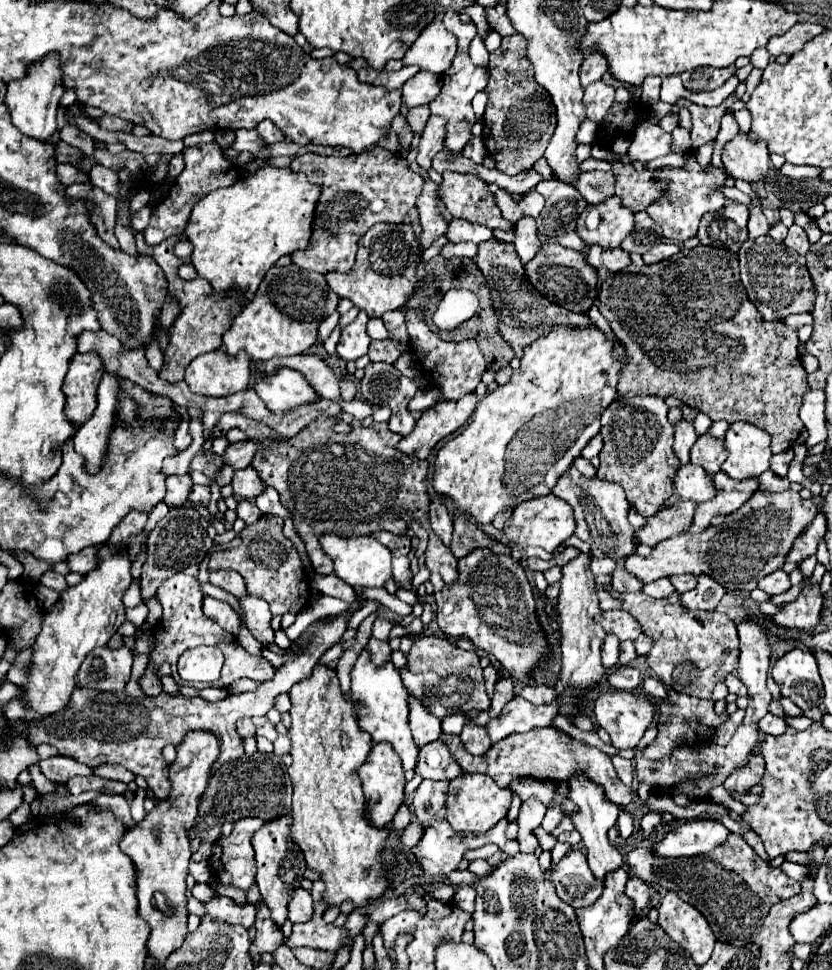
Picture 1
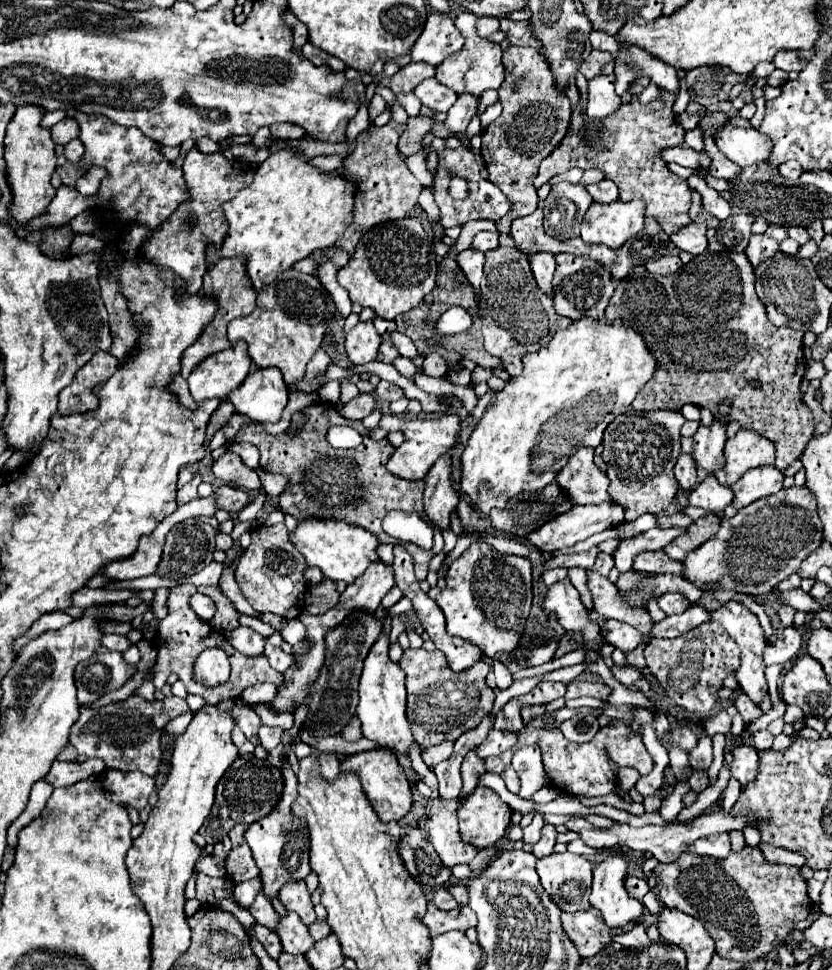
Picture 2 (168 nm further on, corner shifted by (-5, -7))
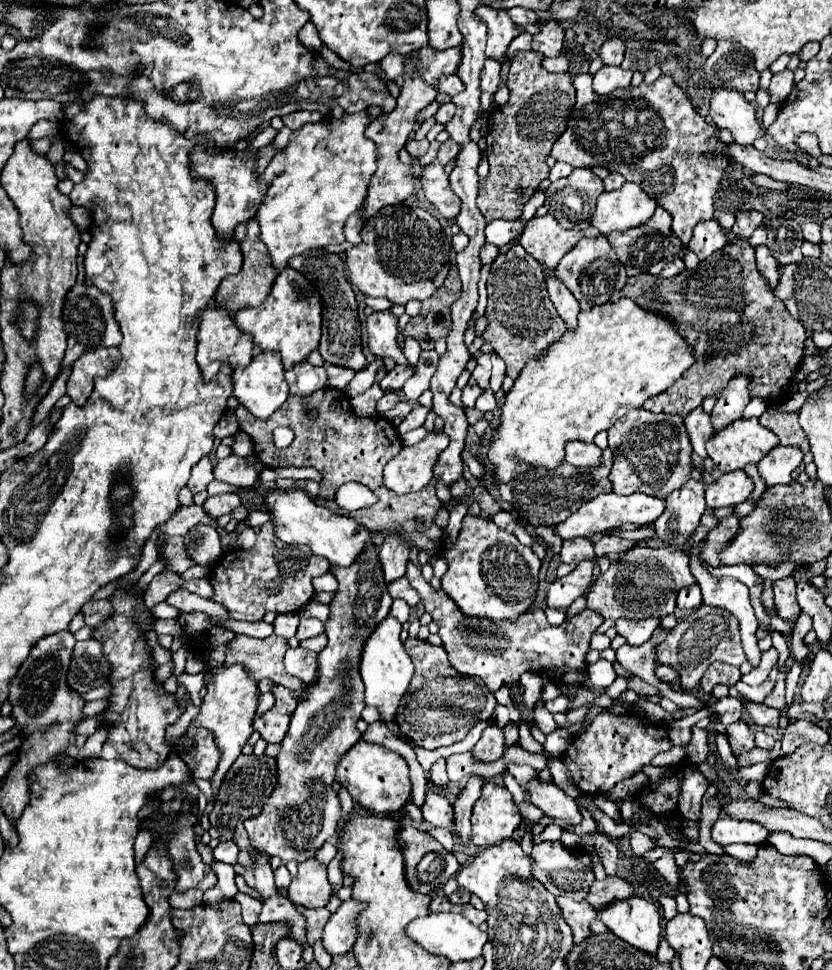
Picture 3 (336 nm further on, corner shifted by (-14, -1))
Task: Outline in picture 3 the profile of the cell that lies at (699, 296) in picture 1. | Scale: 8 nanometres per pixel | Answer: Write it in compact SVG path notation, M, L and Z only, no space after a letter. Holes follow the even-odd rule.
M748 241L726 245L720 253L702 261L698 269L682 271L672 279L660 279L648 273L628 277L624 289L612 293L610 299L616 301L622 297L630 297L640 307L672 319L696 355L696 363L676 385L644 403L646 411L686 417L692 409L702 405L708 395L718 395L736 373L748 373L752 375L750 395L770 401L762 415L762 425L778 435L780 445L796 445L802 447L804 453L808 451L806 435L796 419L798 413L776 411L776 403L788 393L790 377L804 357L804 327L798 319L788 315L784 303L776 299L768 283L760 279L754 249ZM708 353L712 353L712 359L706 359Z

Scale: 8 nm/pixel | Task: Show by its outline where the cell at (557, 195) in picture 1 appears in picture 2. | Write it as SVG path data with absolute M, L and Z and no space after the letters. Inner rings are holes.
M571 183L553 185L543 207L545 231L559 241L577 237L583 215L591 203L593 199L583 185Z

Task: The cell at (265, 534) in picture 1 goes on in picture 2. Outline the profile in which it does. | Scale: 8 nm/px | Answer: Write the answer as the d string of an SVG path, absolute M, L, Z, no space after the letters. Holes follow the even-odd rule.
M283 523L271 527L255 527L251 545L241 553L241 559L237 563L235 579L255 611L259 613L269 611L283 619L295 619L305 609L305 591L307 591L307 583L303 579L305 567L307 563L291 543L289 531Z

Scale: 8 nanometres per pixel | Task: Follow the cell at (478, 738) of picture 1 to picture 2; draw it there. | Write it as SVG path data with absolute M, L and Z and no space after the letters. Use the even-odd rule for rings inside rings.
M469 751L463 759L461 765L461 775L463 775L463 797L467 797L467 793L471 793L471 789L477 787L477 779L479 775L483 775L485 769L485 761L477 755L477 751Z

